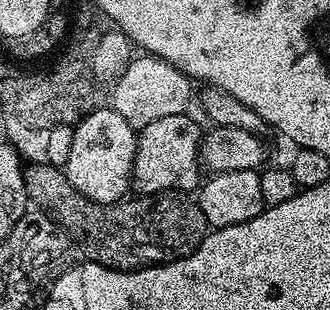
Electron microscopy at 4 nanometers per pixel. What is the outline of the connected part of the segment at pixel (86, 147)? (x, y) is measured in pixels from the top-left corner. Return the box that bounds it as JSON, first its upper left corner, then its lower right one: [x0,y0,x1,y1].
[65,108,137,204]

